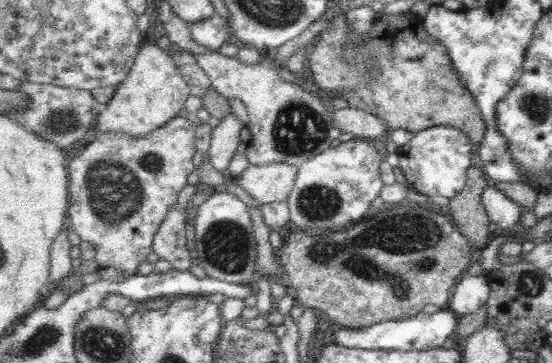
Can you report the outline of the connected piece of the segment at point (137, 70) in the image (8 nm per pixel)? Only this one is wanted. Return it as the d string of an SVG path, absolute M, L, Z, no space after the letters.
M145 41L143 46L141 46L140 53L137 54L131 73L120 83L114 96L100 113L97 128L94 129L91 137L99 135L99 133L104 134L105 132L125 132L131 134L133 137L143 137L151 134L171 122L173 118L179 115L181 109L185 110L185 101L189 99L189 95L191 94L192 88L185 81L184 75L181 75L172 55L169 55L167 50L158 47L156 42Z

